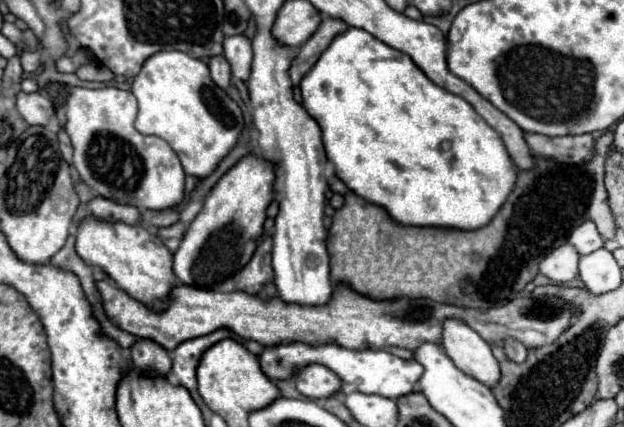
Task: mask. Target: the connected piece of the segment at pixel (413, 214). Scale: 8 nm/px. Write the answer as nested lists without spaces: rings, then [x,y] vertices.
[[[347,29],[339,33],[331,45],[321,53],[317,63],[311,67],[311,71],[301,79],[301,97],[305,111],[319,123],[323,131],[323,145],[327,159],[335,165],[335,175],[359,197],[363,197],[369,203],[381,205],[387,209],[387,213],[401,225],[431,225],[431,227],[457,227],[457,229],[479,229],[481,225],[487,225],[497,213],[497,209],[505,203],[505,197],[509,195],[509,189],[513,189],[513,161],[497,133],[485,123],[485,119],[459,95],[453,95],[445,91],[443,87],[435,85],[425,77],[425,73],[411,61],[409,55],[385,45],[383,41],[375,39],[363,29]]]

